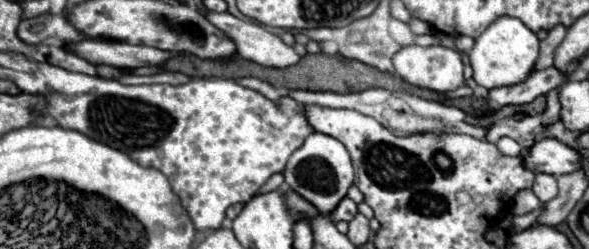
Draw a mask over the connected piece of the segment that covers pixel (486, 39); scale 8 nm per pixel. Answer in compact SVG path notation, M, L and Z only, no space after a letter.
M501 16L487 26L487 30L475 38L475 46L469 50L469 64L473 78L479 86L493 90L499 86L515 86L529 78L533 64L539 56L539 38L519 18Z

